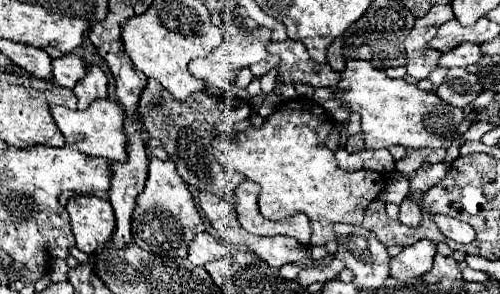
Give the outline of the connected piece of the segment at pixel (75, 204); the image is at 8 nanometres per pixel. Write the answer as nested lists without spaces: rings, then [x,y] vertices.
[[[75,195],[67,203],[67,213],[71,219],[75,243],[83,253],[91,255],[111,241],[111,235],[115,231],[115,215],[113,215],[113,207],[107,199],[99,199],[97,195]]]

